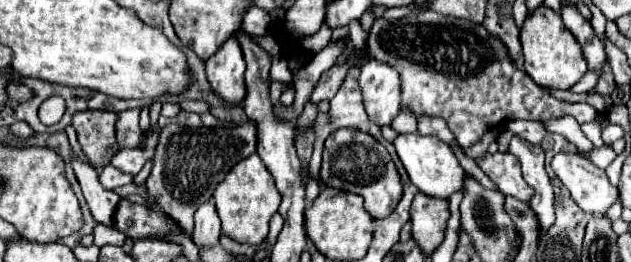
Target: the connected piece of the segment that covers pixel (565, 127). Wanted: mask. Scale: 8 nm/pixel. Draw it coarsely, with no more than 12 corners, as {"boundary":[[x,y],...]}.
{"boundary":[[571,116],[542,122],[578,150],[589,153],[593,144]]}

